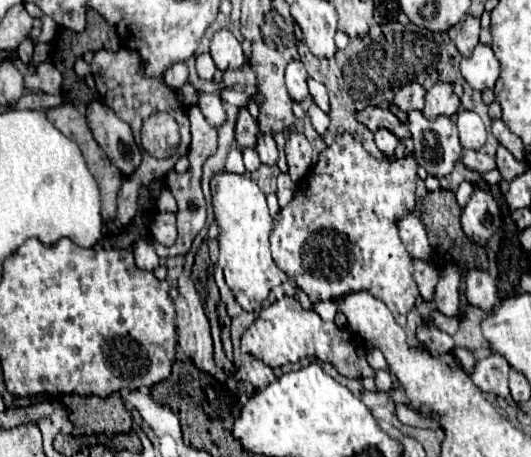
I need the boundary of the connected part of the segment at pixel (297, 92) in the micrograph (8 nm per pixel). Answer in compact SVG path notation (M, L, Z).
M292 60L286 68L286 86L288 86L288 92L290 96L296 100L296 102L302 102L308 98L308 72L304 68L304 64L300 60Z

